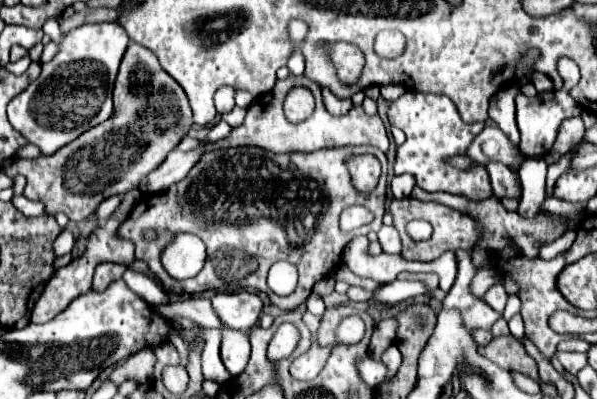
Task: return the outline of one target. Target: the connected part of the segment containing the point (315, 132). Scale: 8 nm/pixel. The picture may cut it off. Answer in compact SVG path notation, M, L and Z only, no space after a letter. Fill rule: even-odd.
M289 75L283 81L277 81L275 87L271 89L271 93L265 93L261 97L257 97L249 109L247 109L247 117L245 121L233 129L233 133L229 137L225 137L225 141L219 141L217 145L207 145L207 151L211 149L219 149L219 147L239 147L239 145L255 145L273 153L293 153L293 151L317 151L317 149L325 149L325 147L345 147L345 145L373 145L379 147L381 151L387 151L389 147L389 139L383 127L383 121L379 115L367 115L363 111L363 107L353 105L349 113L345 115L331 115L323 101L321 101L321 89L317 83L309 81L305 75L293 77ZM293 87L307 87L313 97L315 97L315 111L311 113L309 119L301 121L301 123L291 123L287 121L285 113L283 113L283 101L287 97L287 93Z

